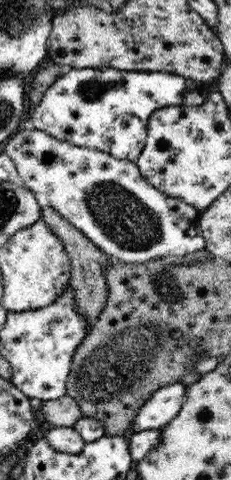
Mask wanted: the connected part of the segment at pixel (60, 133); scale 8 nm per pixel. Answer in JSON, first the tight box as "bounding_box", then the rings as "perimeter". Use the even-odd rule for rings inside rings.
{"bounding_box":[28,68,210,163],"perimeter":[[[68,68],[47,88],[30,113],[28,124],[32,128],[48,132],[49,136],[57,140],[108,152],[119,160],[135,163],[144,149],[148,131],[147,123],[152,112],[174,106],[187,107],[191,110],[208,99],[209,91],[210,83],[197,82],[169,72],[121,72],[113,68]]]}

